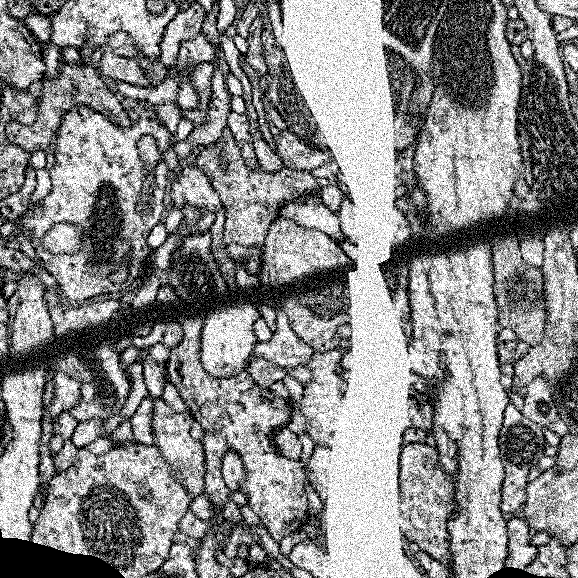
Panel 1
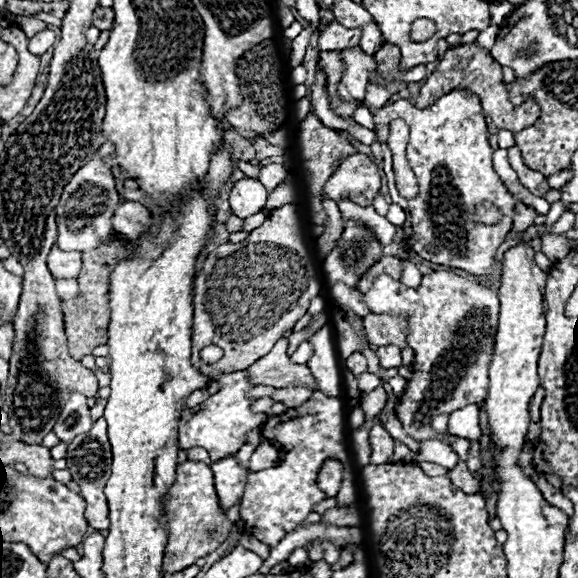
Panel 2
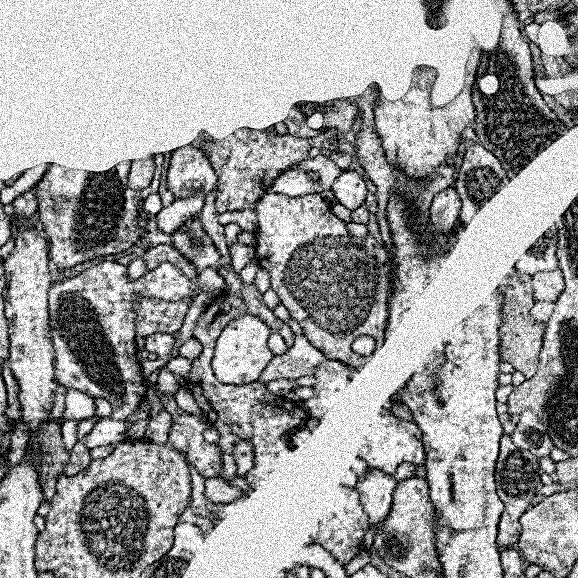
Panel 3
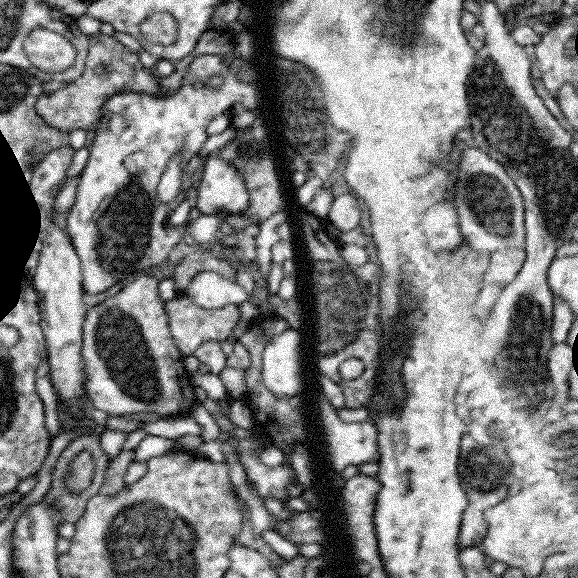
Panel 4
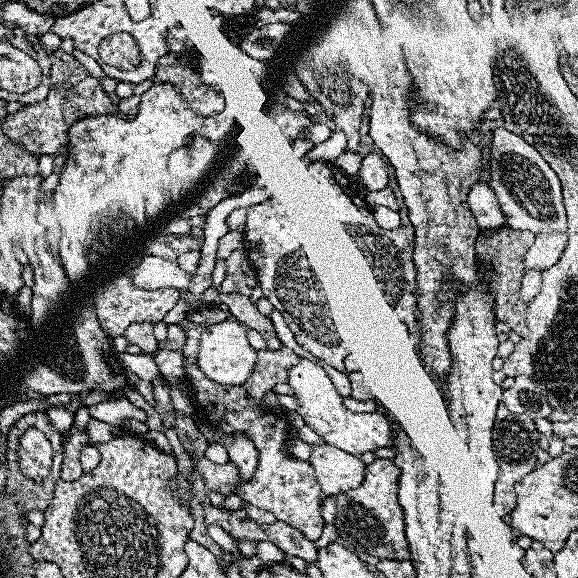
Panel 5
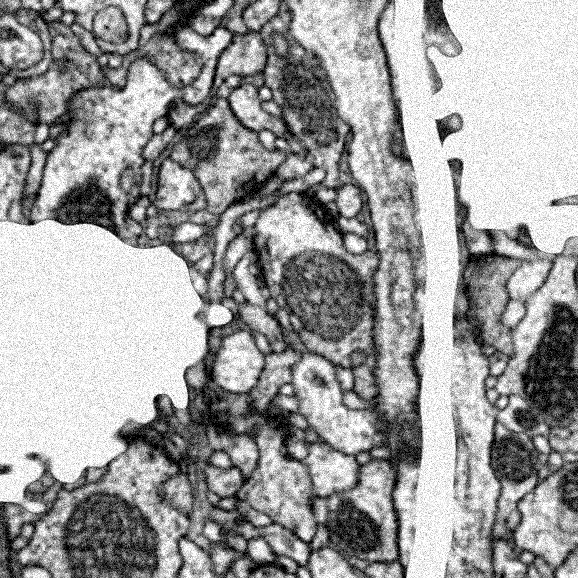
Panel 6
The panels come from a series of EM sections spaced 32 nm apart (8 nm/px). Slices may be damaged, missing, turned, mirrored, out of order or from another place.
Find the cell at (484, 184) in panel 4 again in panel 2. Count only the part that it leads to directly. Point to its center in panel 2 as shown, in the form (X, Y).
(83, 215)

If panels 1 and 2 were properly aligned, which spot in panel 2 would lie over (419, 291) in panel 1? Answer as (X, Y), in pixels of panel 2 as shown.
(184, 314)

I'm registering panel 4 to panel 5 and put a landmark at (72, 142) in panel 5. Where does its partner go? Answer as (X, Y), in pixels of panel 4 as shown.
(108, 116)

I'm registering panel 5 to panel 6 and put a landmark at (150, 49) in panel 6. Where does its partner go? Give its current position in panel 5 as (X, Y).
(170, 77)

